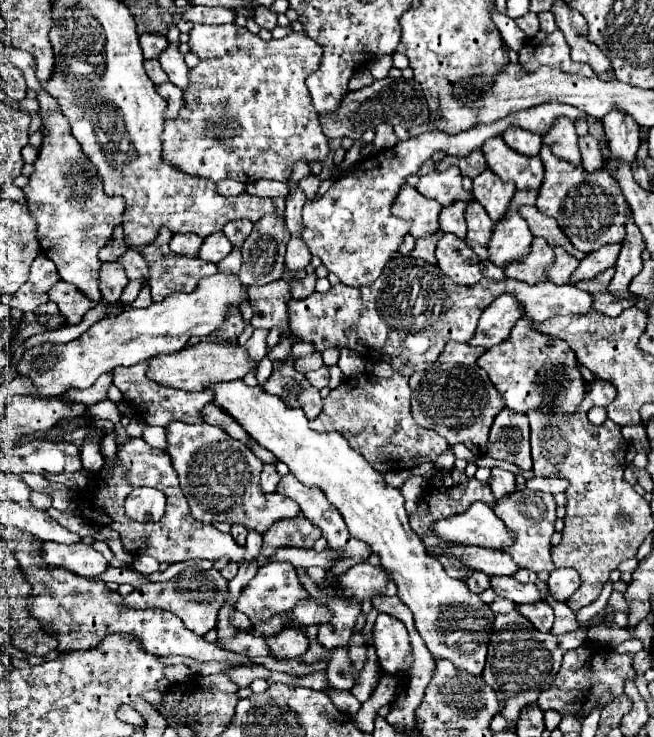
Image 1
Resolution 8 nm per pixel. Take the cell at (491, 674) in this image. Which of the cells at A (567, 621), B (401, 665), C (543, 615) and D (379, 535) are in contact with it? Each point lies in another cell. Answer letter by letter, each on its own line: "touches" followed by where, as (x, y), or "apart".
A: touches (569, 632)
B: apart
C: touches (532, 622)
D: touches (487, 645)

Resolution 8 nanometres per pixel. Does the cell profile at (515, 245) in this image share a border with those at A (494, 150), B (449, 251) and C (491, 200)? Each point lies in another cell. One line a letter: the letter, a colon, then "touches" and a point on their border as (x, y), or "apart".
A: touches (527, 190)
B: touches (494, 264)
C: touches (509, 209)

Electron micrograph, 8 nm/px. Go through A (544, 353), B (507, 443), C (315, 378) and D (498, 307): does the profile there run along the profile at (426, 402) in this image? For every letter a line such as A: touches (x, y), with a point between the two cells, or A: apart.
A: touches (490, 379)
B: touches (490, 428)
C: apart
D: touches (477, 345)

